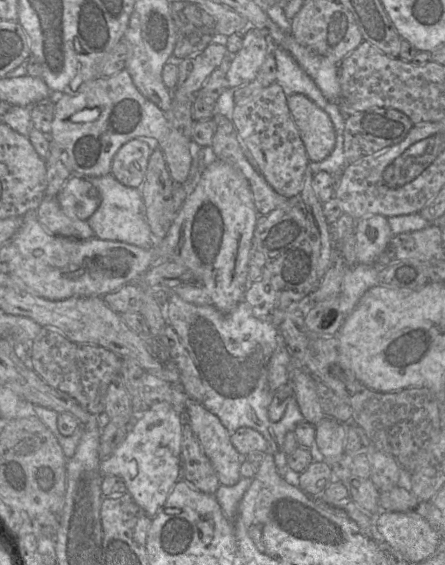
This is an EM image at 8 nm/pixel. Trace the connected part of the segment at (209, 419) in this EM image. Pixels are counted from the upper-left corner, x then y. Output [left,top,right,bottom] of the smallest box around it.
[185,402,242,486]

